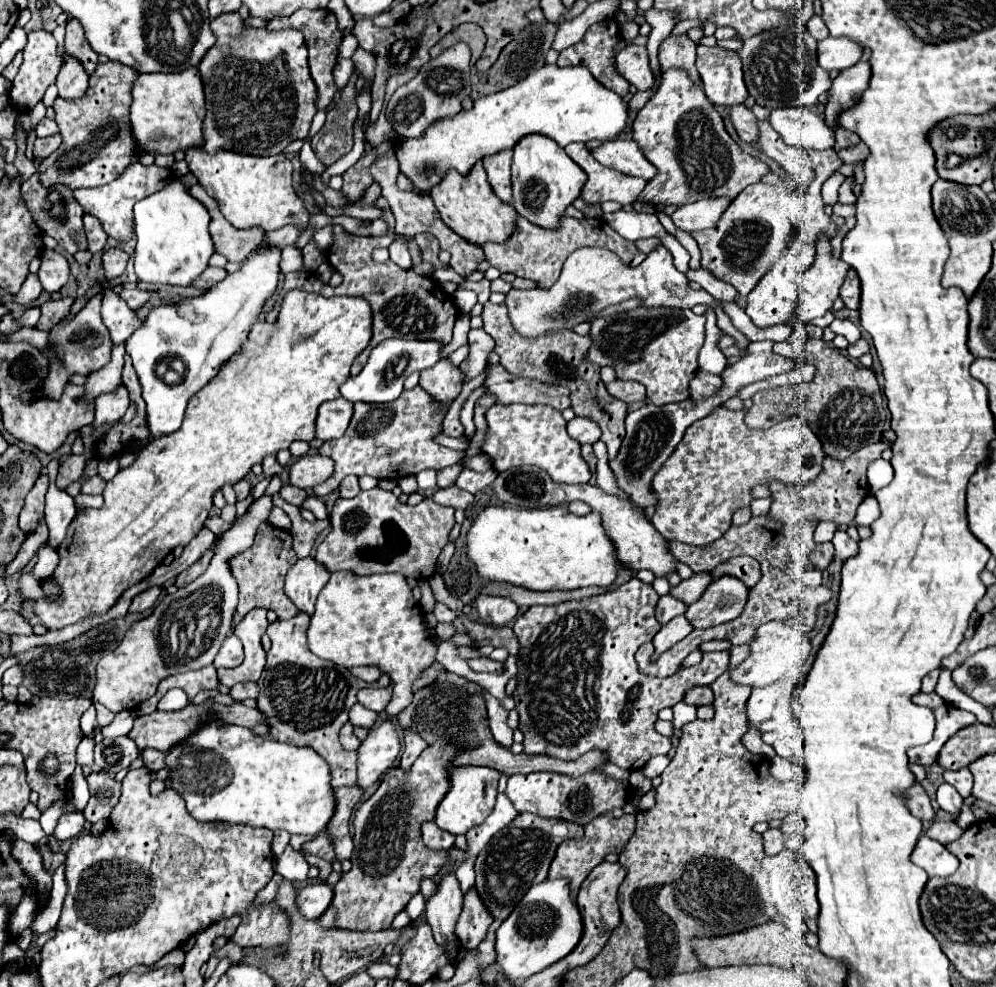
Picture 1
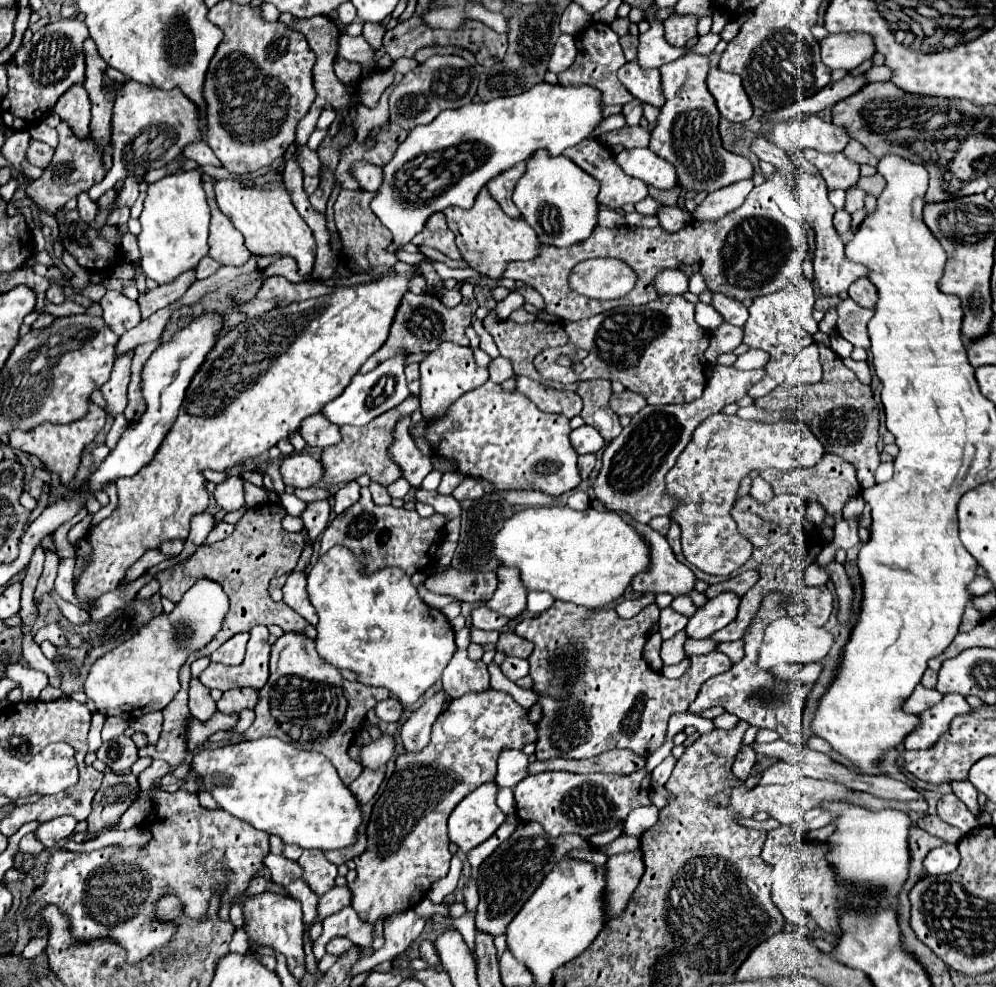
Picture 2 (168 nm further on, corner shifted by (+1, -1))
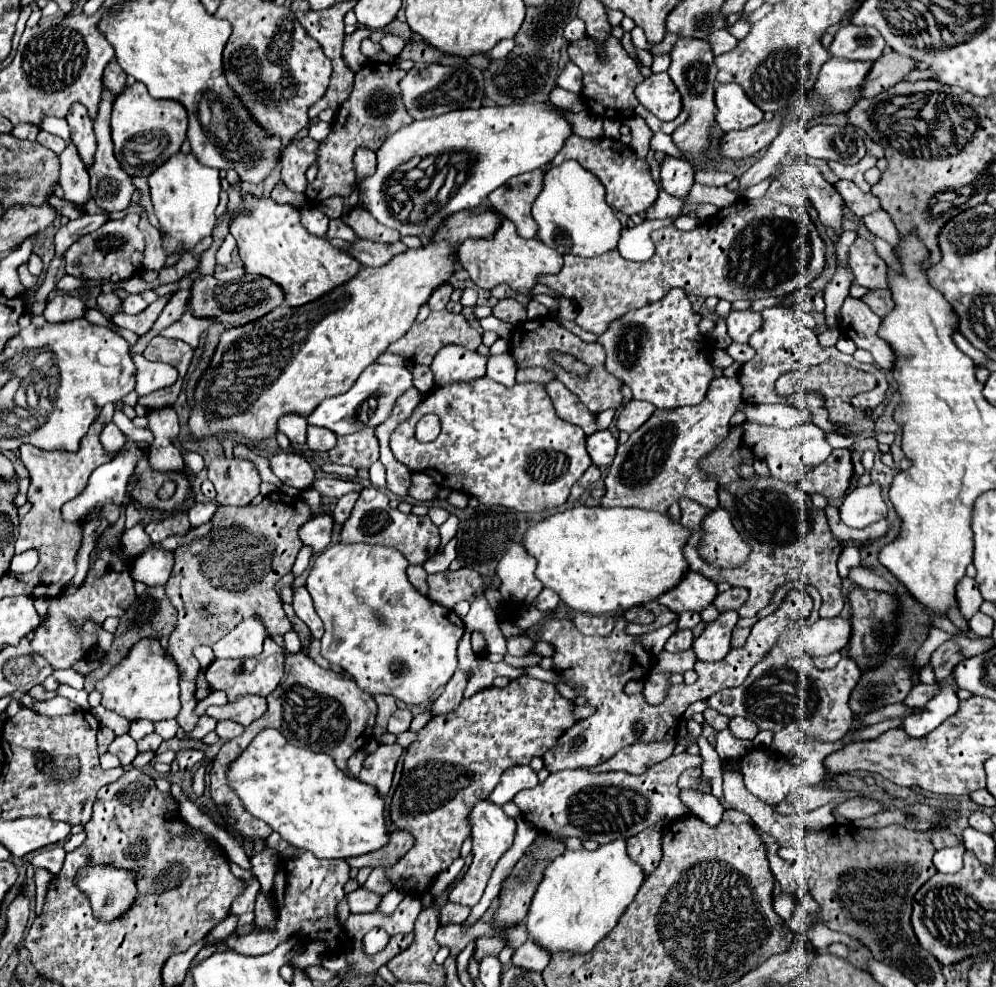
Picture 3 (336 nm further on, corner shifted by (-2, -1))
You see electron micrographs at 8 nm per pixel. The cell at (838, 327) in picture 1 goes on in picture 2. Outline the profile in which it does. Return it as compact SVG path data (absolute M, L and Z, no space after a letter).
M844 299L838 305L838 333L850 341L854 347L870 347L866 323L872 319L874 311L858 307L854 301Z

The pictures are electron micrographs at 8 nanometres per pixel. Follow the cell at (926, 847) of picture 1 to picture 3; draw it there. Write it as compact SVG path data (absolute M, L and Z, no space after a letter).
M963 845L945 847L935 853L933 863L939 873L957 873L963 867L963 853L965 853Z

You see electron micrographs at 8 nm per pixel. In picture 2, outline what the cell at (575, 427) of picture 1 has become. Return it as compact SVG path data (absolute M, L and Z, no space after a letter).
M582 425L582 427L578 427L578 429L574 429L572 433L570 433L570 441L572 441L572 445L574 445L574 449L576 449L576 453L596 453L596 451L600 451L602 447L604 447L604 439L602 439L602 435L594 429L594 427L590 427L590 425Z

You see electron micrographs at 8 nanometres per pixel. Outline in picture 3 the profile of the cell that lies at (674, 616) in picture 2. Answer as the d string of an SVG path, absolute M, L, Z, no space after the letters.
M687 629L687 631L679 631L675 635L669 637L669 641L665 643L665 651L671 651L671 653L679 653L679 651L687 651L691 649L693 645L693 633Z

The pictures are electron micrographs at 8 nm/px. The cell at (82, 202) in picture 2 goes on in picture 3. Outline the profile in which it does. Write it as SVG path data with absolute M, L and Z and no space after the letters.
M71 141L67 143L59 159L61 159L61 189L65 193L65 199L85 205L85 201L91 197L89 173Z

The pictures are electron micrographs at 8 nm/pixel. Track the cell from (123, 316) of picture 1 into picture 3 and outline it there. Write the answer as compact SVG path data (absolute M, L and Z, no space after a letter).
M101 293L99 295L99 309L103 315L113 317L121 307L121 299L115 293Z

